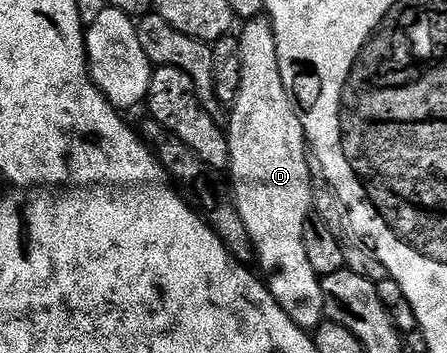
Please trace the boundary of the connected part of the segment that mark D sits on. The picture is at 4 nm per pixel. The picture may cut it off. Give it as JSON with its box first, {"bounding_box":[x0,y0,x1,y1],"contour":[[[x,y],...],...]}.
{"bounding_box":[227,16,326,331],"contour":[[[260,16],[246,20],[242,25],[245,26],[242,27],[241,33],[239,32],[239,40],[241,42],[241,82],[239,83],[237,98],[234,99],[231,106],[231,112],[227,117],[227,132],[229,135],[229,167],[227,176],[229,176],[230,181],[228,181],[228,184],[231,186],[233,204],[237,206],[237,211],[243,221],[243,227],[249,236],[249,242],[253,245],[256,264],[261,264],[262,270],[260,269],[260,272],[263,274],[264,280],[268,284],[271,295],[277,300],[279,307],[283,307],[283,311],[287,311],[289,318],[292,319],[299,328],[306,331],[313,331],[316,330],[317,326],[320,325],[322,321],[326,320],[326,315],[321,282],[315,271],[315,267],[311,267],[310,261],[307,260],[307,247],[303,247],[303,227],[305,226],[305,220],[311,216],[311,206],[315,201],[315,192],[313,193],[312,187],[309,186],[309,161],[311,165],[311,157],[307,152],[305,128],[301,122],[300,112],[295,108],[294,102],[289,96],[289,92],[283,87],[283,79],[279,75],[279,59],[277,58],[275,31],[273,30],[272,24],[270,24],[264,16]]]}

